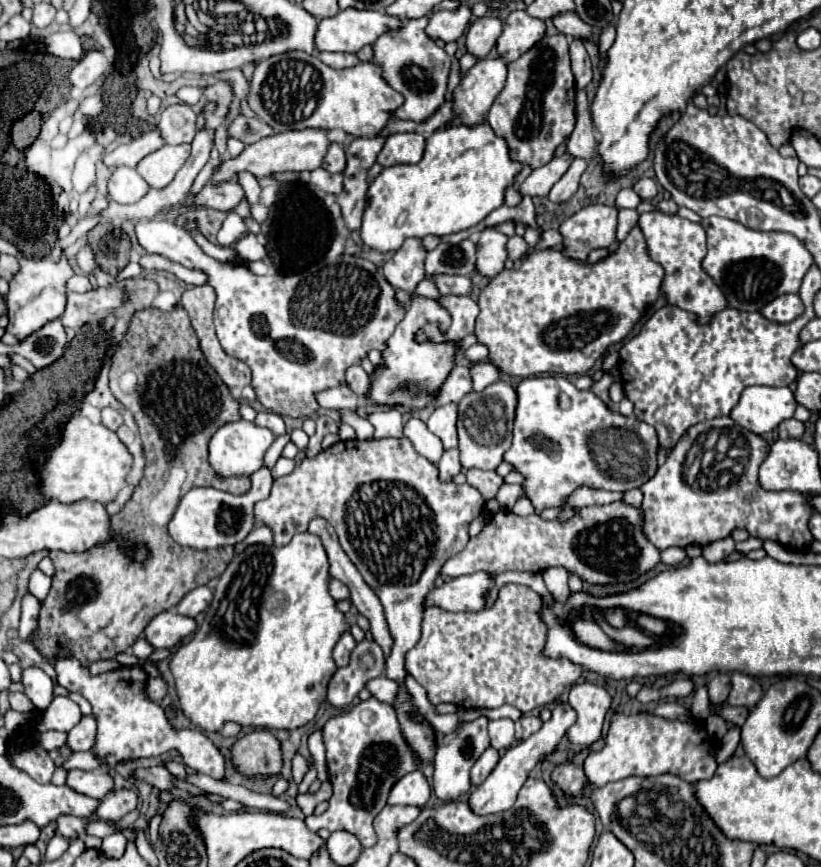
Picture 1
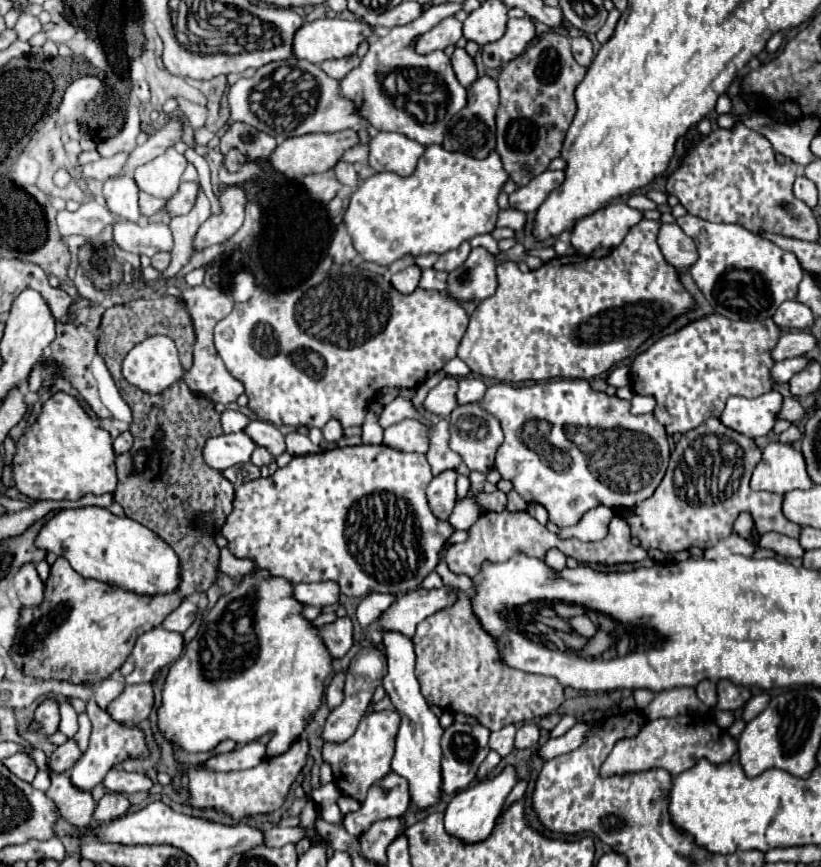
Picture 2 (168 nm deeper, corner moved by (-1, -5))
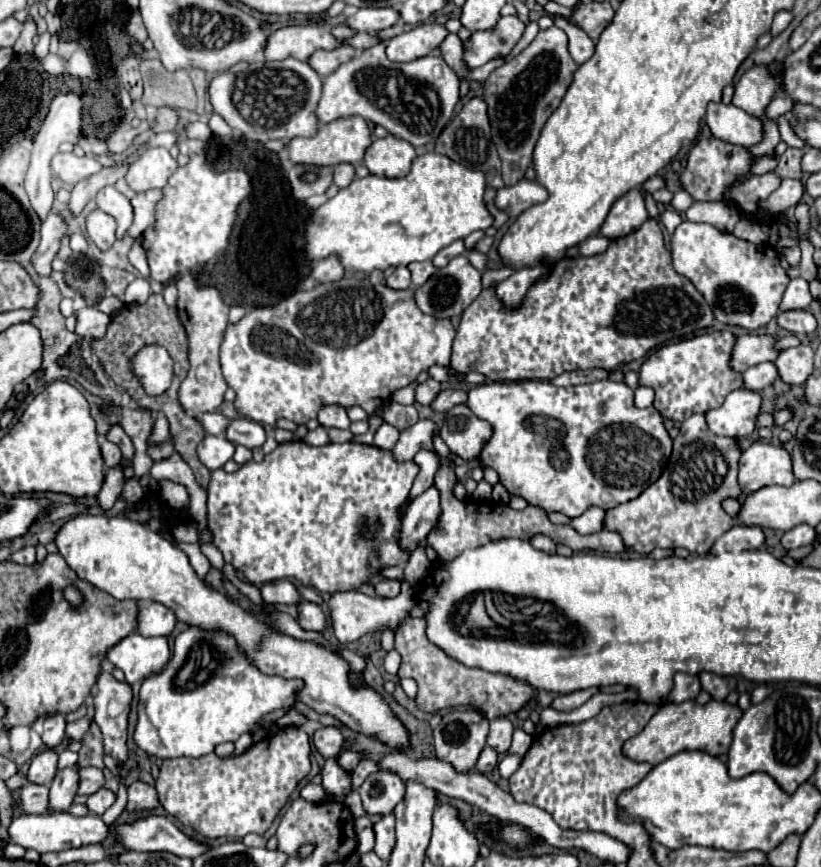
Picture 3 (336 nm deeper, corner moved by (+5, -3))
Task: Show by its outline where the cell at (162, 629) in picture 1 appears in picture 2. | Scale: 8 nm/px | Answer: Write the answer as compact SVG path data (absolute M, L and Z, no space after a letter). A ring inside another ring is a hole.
M161 626L141 634L131 652L135 670L125 678L125 684L151 682L153 674L173 664L183 652L183 634L163 630Z

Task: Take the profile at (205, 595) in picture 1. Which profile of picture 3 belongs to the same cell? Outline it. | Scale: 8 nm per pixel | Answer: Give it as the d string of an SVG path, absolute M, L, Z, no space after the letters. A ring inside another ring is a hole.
M139 602L137 610L137 632L141 636L169 636L175 628L175 614L163 604Z

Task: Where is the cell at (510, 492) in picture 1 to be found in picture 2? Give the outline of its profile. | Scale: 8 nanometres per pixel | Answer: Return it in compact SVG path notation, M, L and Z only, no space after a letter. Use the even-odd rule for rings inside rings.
M497 490L493 494L481 494L479 504L489 512L499 512L499 510L507 508L507 496L501 490Z

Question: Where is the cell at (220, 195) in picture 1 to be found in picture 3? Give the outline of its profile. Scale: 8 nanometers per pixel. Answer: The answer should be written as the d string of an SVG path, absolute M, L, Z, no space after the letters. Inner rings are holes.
M147 190L139 192L131 198L131 206L135 210L135 220L129 226L127 234L137 240L139 234L143 234L145 228L149 228L155 220L155 204L161 200L161 190Z

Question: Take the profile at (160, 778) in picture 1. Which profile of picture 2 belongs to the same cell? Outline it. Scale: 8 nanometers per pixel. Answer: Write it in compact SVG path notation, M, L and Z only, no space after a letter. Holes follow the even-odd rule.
M109 770L103 784L111 792L133 794L133 792L149 792L155 782L147 774L125 772L125 770Z

